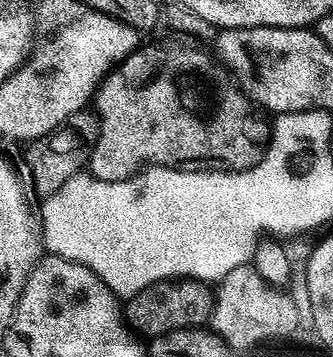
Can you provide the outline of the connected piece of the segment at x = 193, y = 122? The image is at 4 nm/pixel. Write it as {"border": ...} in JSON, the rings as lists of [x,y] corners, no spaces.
{"border":[[[141,47],[124,59],[124,63],[104,77],[100,86],[96,89],[94,105],[100,111],[100,133],[95,133],[90,157],[91,175],[100,180],[125,180],[127,176],[134,176],[141,171],[142,166],[159,166],[162,168],[178,168],[181,166],[203,166],[208,170],[219,170],[221,172],[240,172],[244,168],[253,168],[258,159],[258,148],[256,152],[256,136],[252,133],[252,123],[256,116],[254,105],[239,87],[230,79],[229,73],[222,70],[219,63],[216,64],[204,52],[196,48],[147,48]]]}

